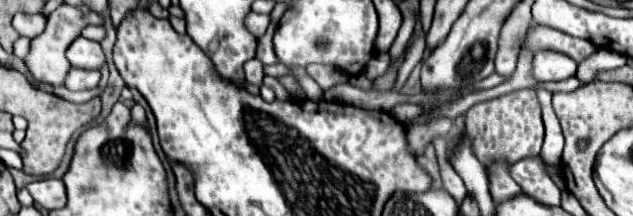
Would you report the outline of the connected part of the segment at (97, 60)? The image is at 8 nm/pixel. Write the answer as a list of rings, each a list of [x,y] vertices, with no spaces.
[[[78,36],[70,44],[66,56],[70,58],[72,66],[84,68],[84,70],[100,70],[106,64],[102,46],[94,40],[88,40],[88,38],[82,38],[82,36]]]

